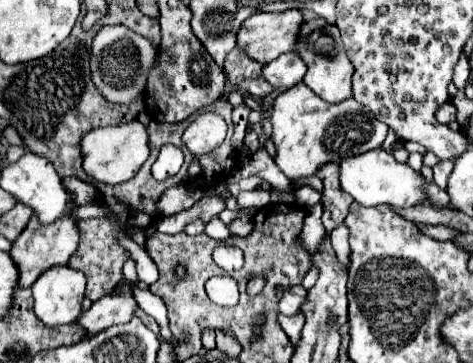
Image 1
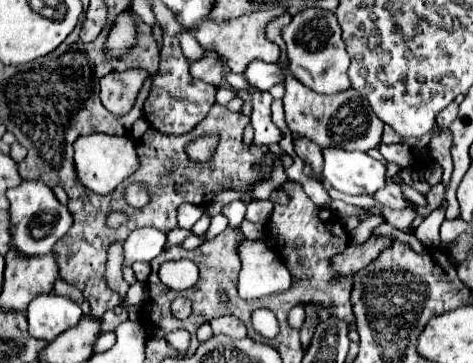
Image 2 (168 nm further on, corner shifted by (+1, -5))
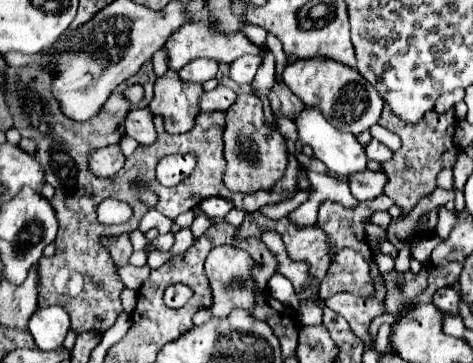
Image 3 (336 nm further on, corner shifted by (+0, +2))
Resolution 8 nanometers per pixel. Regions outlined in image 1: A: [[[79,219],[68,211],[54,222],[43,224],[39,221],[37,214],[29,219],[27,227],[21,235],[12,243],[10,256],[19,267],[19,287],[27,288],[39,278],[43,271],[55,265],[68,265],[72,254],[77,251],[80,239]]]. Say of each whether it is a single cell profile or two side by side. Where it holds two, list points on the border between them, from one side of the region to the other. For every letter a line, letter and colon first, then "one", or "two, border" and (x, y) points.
A: one

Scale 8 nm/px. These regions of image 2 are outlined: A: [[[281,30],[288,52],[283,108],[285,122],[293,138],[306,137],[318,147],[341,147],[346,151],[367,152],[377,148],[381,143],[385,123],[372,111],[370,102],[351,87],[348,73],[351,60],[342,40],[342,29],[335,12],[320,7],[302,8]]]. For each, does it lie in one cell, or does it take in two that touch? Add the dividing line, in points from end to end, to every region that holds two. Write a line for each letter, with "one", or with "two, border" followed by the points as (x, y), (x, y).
A: two, border (286, 71), (303, 84), (321, 93), (331, 94), (344, 90), (350, 85)

